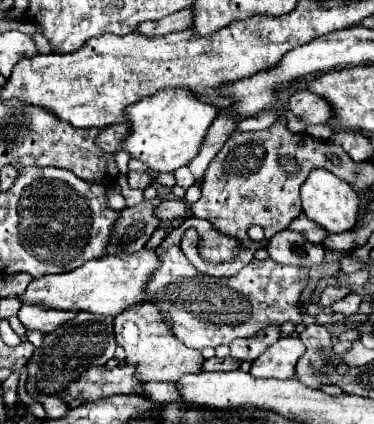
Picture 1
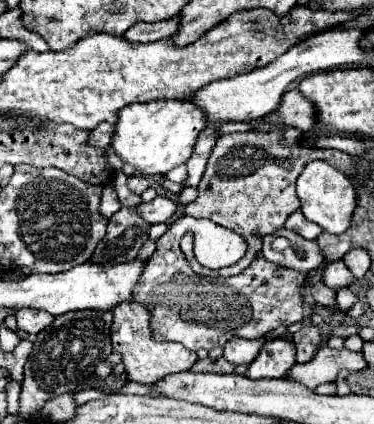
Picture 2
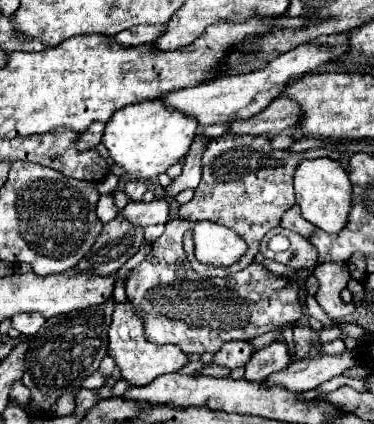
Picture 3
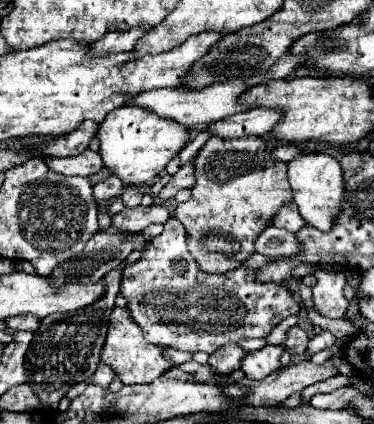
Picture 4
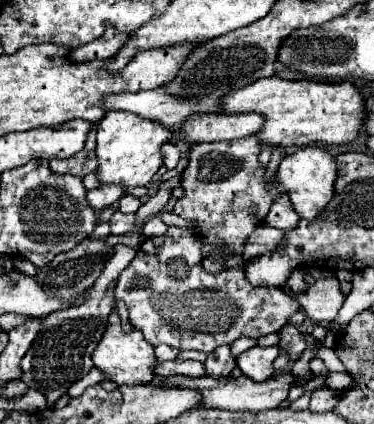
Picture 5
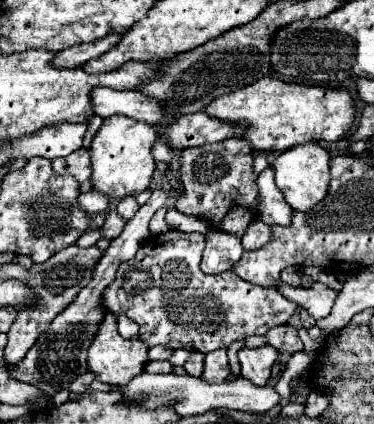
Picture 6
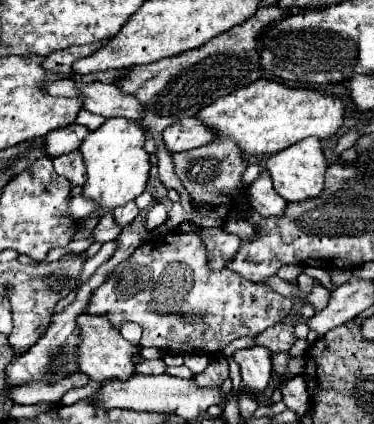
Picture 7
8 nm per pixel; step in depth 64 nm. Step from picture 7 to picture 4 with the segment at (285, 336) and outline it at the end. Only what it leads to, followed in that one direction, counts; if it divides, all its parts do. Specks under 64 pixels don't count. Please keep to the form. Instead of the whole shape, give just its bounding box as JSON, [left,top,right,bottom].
[284,326,308,354]

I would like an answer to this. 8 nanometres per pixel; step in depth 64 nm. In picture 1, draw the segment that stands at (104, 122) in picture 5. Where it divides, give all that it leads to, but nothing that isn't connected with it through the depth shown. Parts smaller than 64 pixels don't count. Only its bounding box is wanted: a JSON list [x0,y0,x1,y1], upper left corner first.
[122,88,218,172]

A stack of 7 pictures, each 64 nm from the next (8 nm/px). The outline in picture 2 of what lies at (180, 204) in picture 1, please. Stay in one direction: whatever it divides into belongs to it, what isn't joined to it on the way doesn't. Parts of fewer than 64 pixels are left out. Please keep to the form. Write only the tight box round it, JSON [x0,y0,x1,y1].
[136,196,176,224]

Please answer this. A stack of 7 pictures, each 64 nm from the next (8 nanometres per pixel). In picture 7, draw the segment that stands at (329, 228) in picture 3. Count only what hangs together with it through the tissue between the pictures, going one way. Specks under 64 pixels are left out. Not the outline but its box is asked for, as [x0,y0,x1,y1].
[264,138,326,202]

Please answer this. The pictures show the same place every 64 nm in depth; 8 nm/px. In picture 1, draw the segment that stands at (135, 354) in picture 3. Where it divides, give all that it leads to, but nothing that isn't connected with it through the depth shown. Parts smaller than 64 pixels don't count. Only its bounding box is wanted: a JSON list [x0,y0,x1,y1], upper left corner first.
[114,302,204,382]

